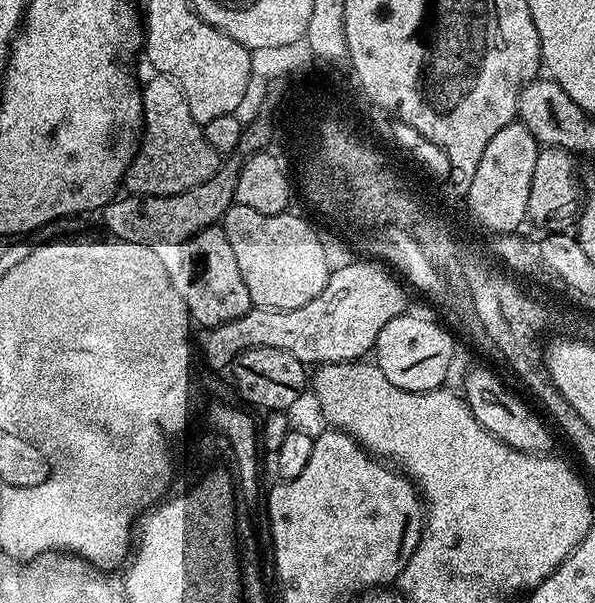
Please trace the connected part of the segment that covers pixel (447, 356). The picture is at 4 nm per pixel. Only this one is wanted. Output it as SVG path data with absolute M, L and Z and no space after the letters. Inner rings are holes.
M412 315L390 318L390 322L386 322L382 330L378 330L374 363L382 370L382 374L386 374L391 384L402 390L429 392L445 387L446 372L450 367L450 360L458 351L458 345L442 325L435 324L424 316Z

